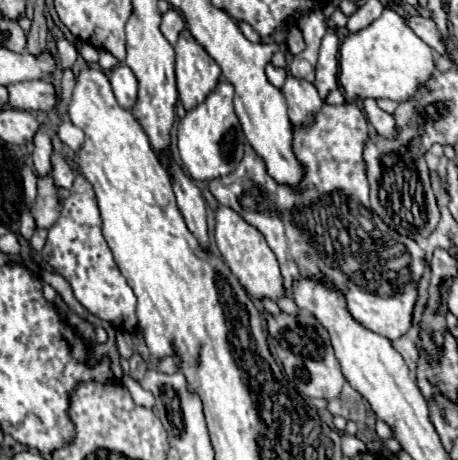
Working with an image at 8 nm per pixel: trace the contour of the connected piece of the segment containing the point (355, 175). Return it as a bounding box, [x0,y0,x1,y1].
[210,28,426,340]

